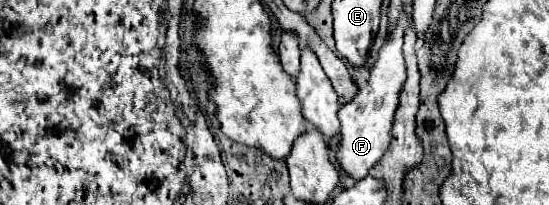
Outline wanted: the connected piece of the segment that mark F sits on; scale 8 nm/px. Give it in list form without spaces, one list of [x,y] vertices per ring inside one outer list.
[[[401,19],[401,25],[391,35],[387,35],[385,45],[379,51],[379,61],[371,67],[369,83],[363,89],[359,89],[359,93],[351,103],[339,109],[341,139],[339,139],[339,149],[335,159],[339,167],[355,181],[367,175],[367,171],[383,157],[383,151],[391,141],[391,123],[393,123],[395,109],[399,105],[399,91],[405,79],[405,63],[401,53],[403,27],[405,27],[405,19]]]

